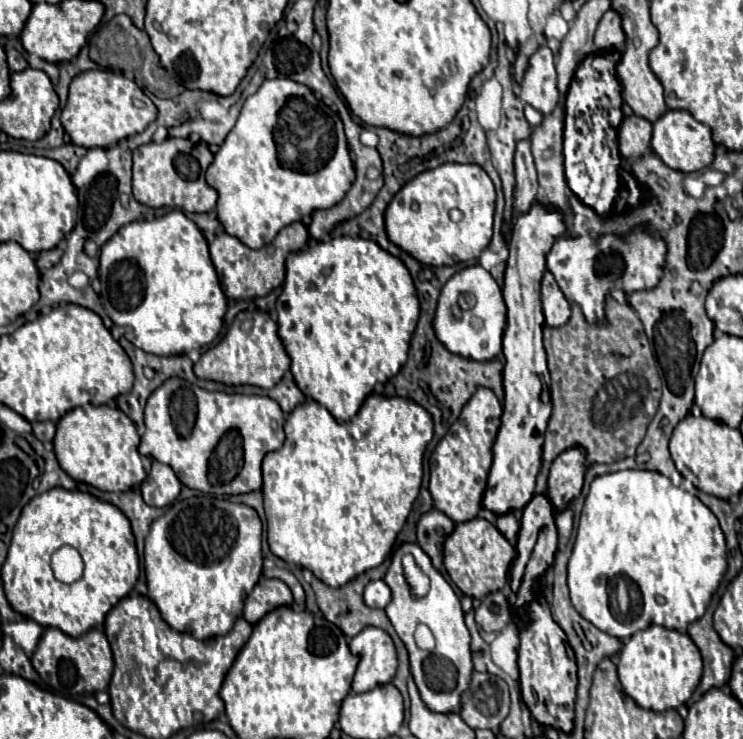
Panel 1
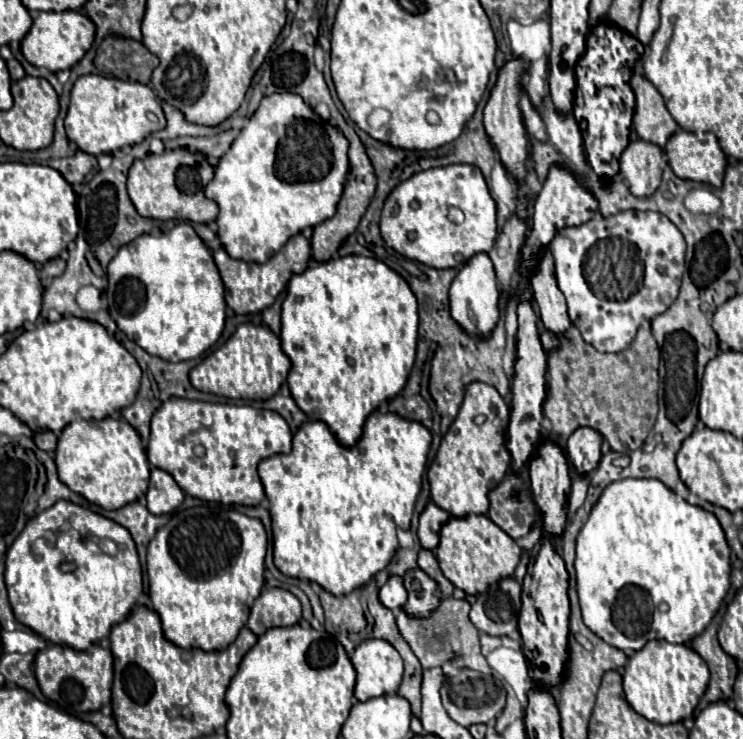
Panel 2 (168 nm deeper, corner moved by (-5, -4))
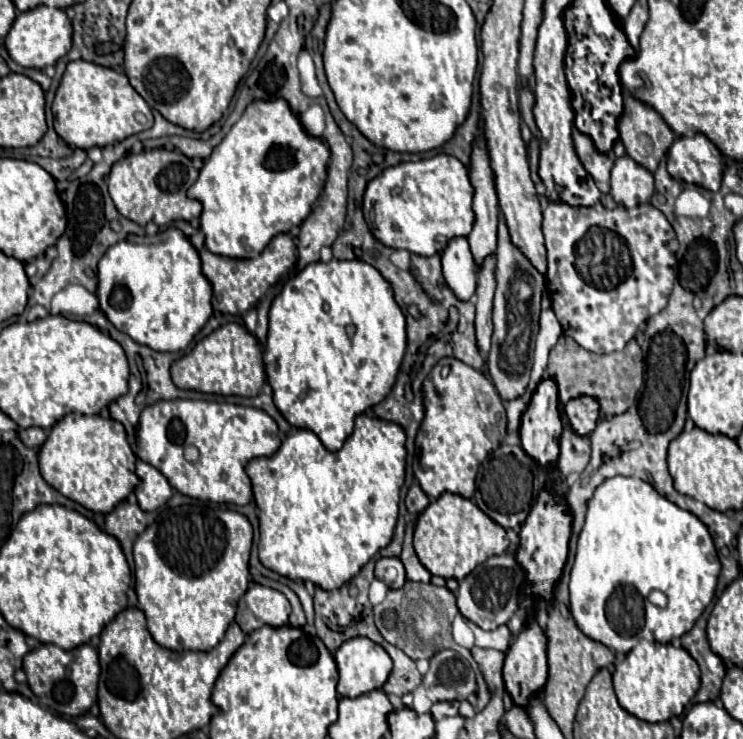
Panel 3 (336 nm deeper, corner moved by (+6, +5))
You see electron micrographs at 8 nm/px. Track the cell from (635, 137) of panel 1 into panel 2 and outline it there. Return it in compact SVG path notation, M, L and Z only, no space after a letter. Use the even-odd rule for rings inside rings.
M634 140L620 156L620 174L638 198L652 196L662 182L662 150L644 140Z

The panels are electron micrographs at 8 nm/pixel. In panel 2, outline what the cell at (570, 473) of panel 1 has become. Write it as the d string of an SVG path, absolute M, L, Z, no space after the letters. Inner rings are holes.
M582 426L570 434L566 452L568 452L568 458L574 464L576 472L588 474L590 470L594 470L598 466L600 456L602 456L602 452L600 452L602 442L604 442L602 434L588 426Z

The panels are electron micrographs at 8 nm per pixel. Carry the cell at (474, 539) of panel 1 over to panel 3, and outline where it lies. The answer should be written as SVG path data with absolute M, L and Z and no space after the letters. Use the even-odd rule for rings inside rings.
M443 493L419 515L413 545L419 561L433 575L461 581L491 555L503 555L507 551L509 539L505 529L497 527L497 523L493 523L493 519L489 519L473 501L461 495Z

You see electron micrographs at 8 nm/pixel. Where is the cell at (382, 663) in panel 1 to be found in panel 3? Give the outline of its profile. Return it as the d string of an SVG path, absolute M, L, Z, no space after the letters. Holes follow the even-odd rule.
M349 639L335 653L339 683L337 691L343 697L359 697L373 689L381 689L393 661L387 651L371 639Z

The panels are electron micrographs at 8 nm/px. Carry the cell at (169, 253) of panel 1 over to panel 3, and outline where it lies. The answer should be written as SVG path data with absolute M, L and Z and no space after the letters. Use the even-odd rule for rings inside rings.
M167 227L157 235L129 235L127 239L109 247L99 261L99 287L97 297L101 311L121 331L127 333L139 345L147 345L153 351L181 351L193 341L213 313L211 307L211 283L201 271L201 259L191 241L177 227Z

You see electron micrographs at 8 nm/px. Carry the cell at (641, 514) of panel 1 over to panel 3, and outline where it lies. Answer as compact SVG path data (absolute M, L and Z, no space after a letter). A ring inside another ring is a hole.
M617 475L605 479L587 503L585 525L579 533L569 581L571 615L587 637L607 645L611 651L627 653L635 645L635 639L647 639L647 631L655 641L669 643L687 633L705 607L713 601L719 571L721 563L713 537L697 515L677 507L643 479ZM653 589L667 595L669 603L665 609L647 601L647 595Z

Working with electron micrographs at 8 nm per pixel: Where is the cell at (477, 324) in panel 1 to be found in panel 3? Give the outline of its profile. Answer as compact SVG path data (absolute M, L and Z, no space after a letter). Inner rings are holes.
M465 237L451 239L447 249L441 253L443 277L457 299L469 301L477 287L477 263Z

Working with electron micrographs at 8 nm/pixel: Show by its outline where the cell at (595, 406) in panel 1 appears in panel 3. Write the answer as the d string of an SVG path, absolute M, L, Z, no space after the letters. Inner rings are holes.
M561 335L557 345L551 349L549 365L547 365L547 379L553 379L559 389L559 405L565 405L571 399L581 395L589 395L599 403L599 419L611 419L613 415L623 415L629 407L635 405L637 393L643 387L643 373L645 373L645 355L637 343L631 339L625 349L613 351L609 355L597 355L585 351L575 339L569 335Z

